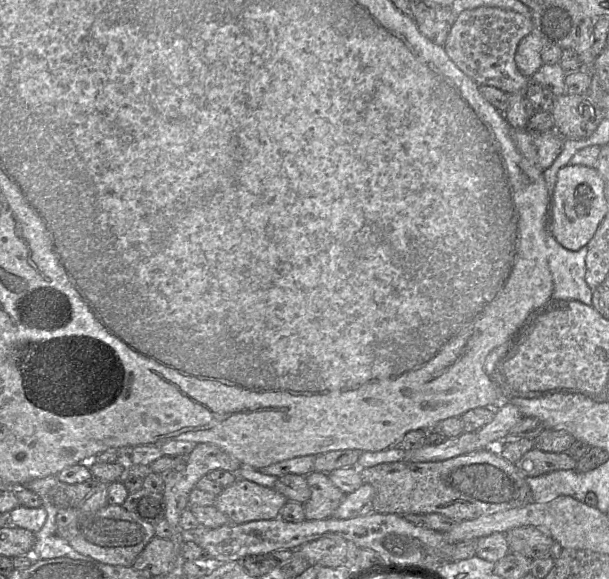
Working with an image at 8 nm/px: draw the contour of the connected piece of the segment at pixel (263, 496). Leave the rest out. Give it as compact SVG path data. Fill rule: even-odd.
M238 478L216 496L214 507L229 518L229 524L243 524L278 518L287 501L273 488Z

